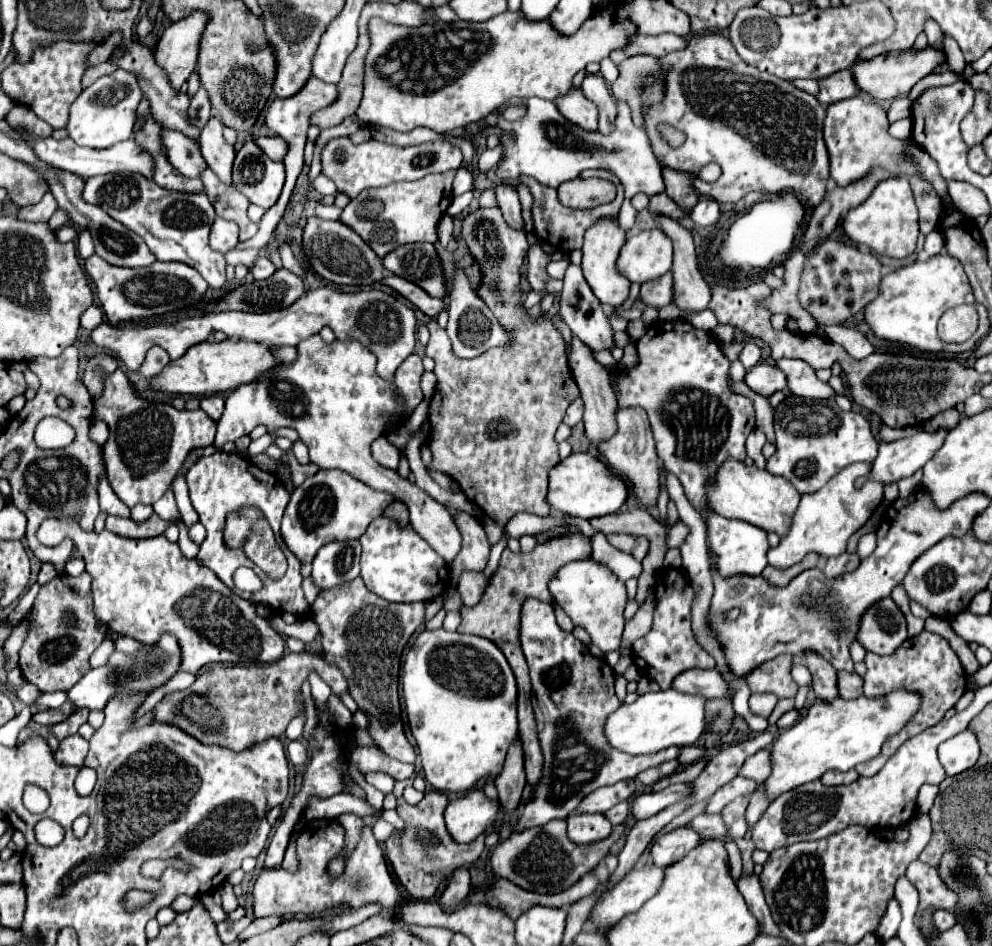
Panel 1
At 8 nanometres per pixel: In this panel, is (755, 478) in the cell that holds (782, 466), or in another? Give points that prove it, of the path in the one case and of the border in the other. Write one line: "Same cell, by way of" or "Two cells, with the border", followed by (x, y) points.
Two cells, with the border (765, 469), (770, 474), (787, 478), (802, 495)

